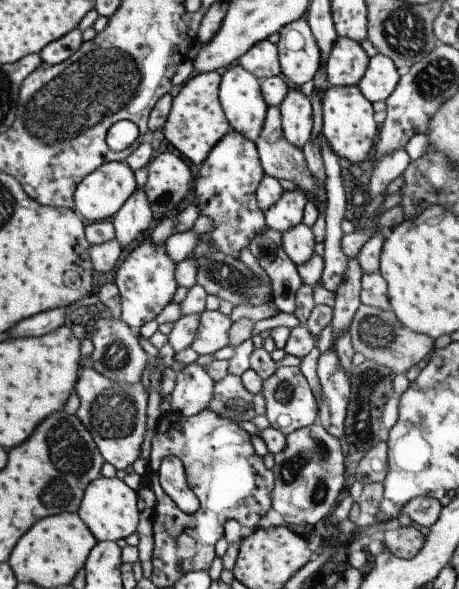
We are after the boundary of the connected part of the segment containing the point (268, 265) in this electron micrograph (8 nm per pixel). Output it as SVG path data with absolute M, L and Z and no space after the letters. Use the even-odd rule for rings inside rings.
M267 228L247 245L271 283L272 302L280 312L293 313L295 293L302 281L295 263L281 246L281 233Z

